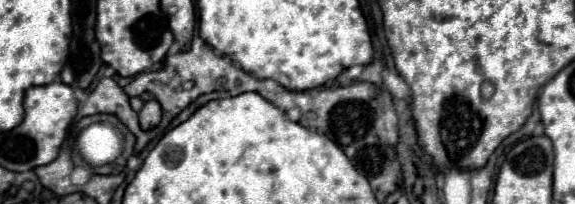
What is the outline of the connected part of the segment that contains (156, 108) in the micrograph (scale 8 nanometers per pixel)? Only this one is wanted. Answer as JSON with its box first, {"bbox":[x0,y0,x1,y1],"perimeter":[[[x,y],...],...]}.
{"bbox":[139,99,161,131],"perimeter":[[[155,99],[147,101],[145,107],[139,111],[139,121],[141,121],[141,129],[145,131],[157,127],[161,121],[161,105]]]}

